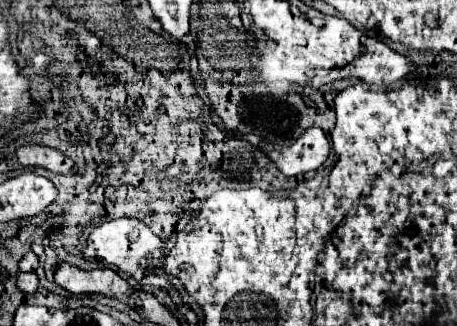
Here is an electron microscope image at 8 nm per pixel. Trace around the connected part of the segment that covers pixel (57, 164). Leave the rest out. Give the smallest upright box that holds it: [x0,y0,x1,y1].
[17,145,77,175]

